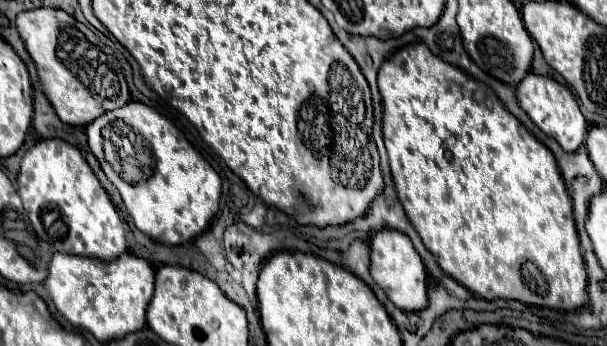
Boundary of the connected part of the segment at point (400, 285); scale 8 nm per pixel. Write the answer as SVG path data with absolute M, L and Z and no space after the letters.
M384 228L378 230L370 240L370 274L374 282L386 292L386 296L400 308L400 310L422 310L428 304L426 298L426 270L422 264L420 254L416 252L412 240L398 230Z

